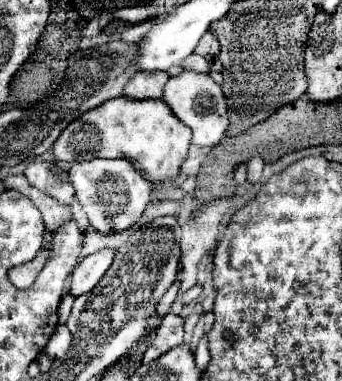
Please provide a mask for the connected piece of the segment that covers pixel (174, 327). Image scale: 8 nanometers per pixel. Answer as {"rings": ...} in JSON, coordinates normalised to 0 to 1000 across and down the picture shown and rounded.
{"rings":[[[488,824],[477,835],[471,856],[459,861],[459,871],[453,871],[436,913],[424,919],[412,950],[430,955],[430,950],[465,940],[471,929],[494,924],[500,913],[523,908],[529,898],[535,898],[535,840],[518,824]]]}

